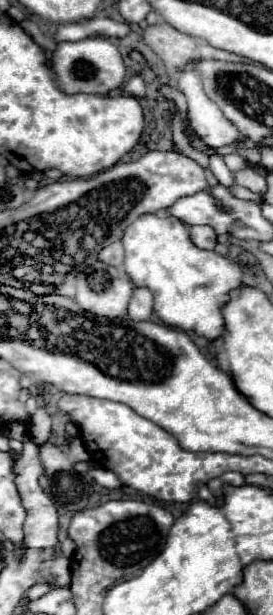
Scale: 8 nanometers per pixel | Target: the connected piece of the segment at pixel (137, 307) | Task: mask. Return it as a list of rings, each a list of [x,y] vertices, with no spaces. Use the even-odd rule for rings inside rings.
[[[136,288],[128,306],[128,316],[136,322],[144,322],[150,320],[152,312],[154,312],[152,292],[148,292],[148,288]]]

